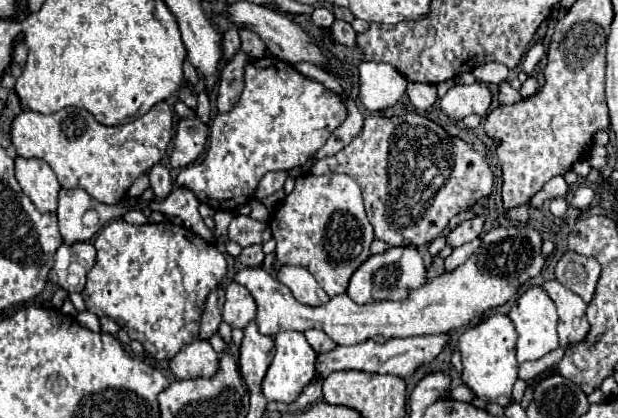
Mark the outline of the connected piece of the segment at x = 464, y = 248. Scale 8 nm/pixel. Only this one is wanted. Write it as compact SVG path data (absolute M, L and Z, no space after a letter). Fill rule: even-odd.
M475 239L475 241L469 241L469 243L453 249L453 253L451 253L449 257L445 257L445 273L451 273L451 271L455 271L455 267L463 265L463 263L477 251L479 243L481 243L481 241Z

